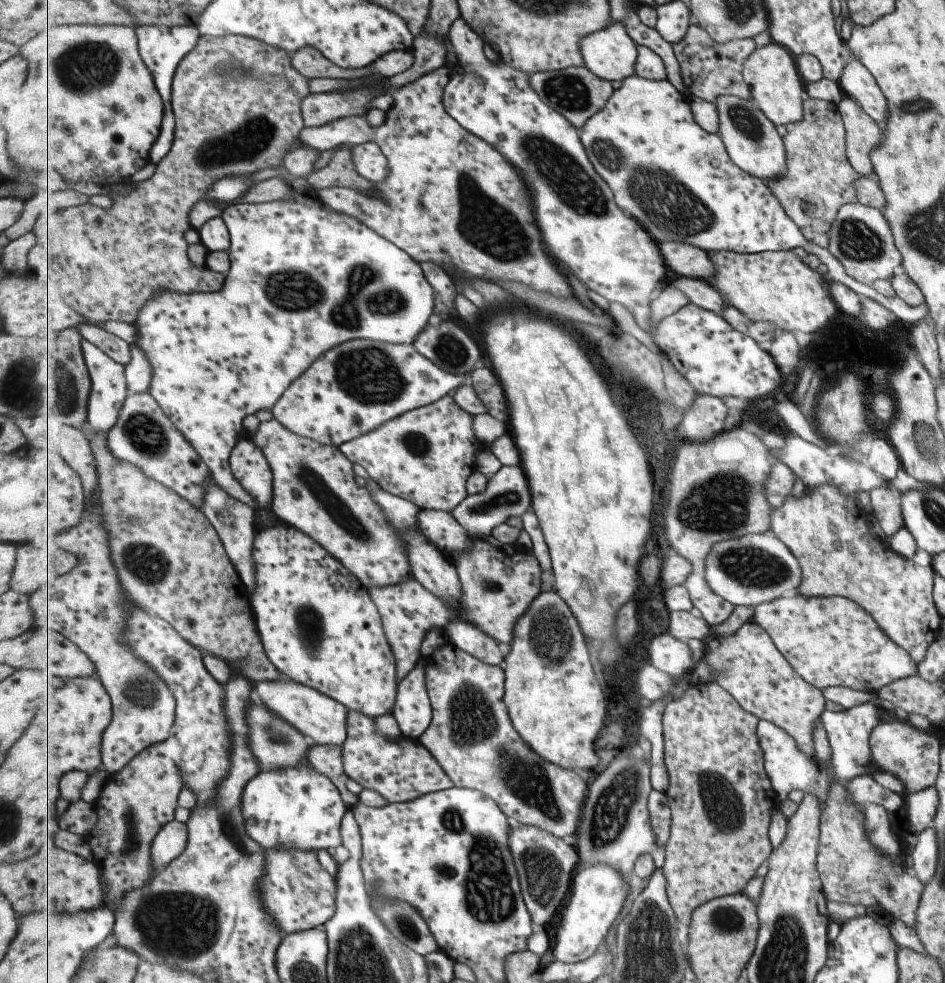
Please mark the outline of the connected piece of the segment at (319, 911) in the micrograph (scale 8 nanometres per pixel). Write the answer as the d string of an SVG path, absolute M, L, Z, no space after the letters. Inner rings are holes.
M267 850L267 868L261 878L261 898L267 912L281 926L281 934L324 927L336 914L337 881L319 862L317 852L303 850Z

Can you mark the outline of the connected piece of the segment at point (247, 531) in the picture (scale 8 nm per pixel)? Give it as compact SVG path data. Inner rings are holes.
M213 480L213 484L207 486L205 504L201 510L220 534L221 542L224 542L225 550L229 554L229 558L232 558L237 570L240 571L241 578L244 579L249 592L255 592L257 590L257 576L255 576L257 564L253 558L253 550L255 550L255 536L257 536L257 532L255 532L257 510L251 508L249 504L233 498L231 494L227 494L215 480Z

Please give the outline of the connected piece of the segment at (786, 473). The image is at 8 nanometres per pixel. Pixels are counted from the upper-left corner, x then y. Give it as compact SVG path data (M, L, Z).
M781 460L775 461L771 476L765 482L765 496L769 498L769 504L773 506L773 509L781 508L785 504L785 500L791 496L796 477L795 472L788 464Z

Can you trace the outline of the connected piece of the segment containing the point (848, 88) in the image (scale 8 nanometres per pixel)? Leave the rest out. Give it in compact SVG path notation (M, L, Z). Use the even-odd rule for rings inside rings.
M849 58L837 83L845 97L855 99L865 114L868 114L881 130L885 130L887 102L874 78L859 60Z

